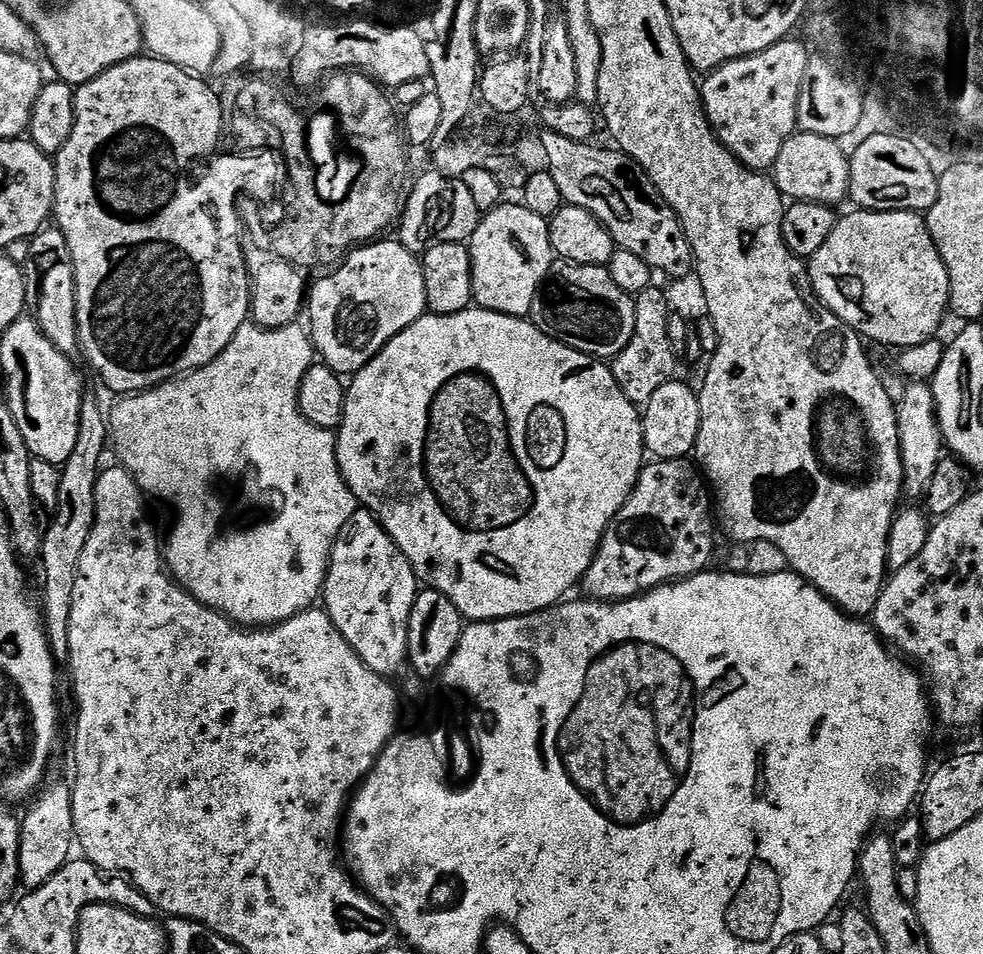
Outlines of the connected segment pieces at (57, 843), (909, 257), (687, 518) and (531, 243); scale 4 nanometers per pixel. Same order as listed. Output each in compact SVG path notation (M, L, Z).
M49 771L43 784L31 797L27 805L28 813L23 813L20 822L20 884L31 890L50 882L58 870L69 863L68 855L74 852L74 814L72 813L72 785L69 777Z
M852 210L845 220L837 219L822 250L811 256L806 265L812 290L820 303L868 342L889 344L895 350L913 348L937 335L944 312L946 316L949 311L948 271L934 246L934 238L930 238L927 219L914 212Z
M687 459L656 460L645 463L640 469L640 480L636 483L636 489L620 507L616 519L608 525L600 539L600 546L592 557L592 564L582 579L582 588L588 591L585 593L591 599L597 602L630 600L634 596L659 588L662 584L695 576L697 572L705 571L711 565L708 563L712 560L714 508L701 473L688 463Z
M501 203L481 219L470 241L472 254L472 298L488 314L527 317L540 285L554 263L549 221L525 208L523 203Z

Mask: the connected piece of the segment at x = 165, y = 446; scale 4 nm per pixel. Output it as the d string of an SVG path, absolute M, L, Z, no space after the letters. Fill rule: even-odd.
M246 322L235 332L234 338L229 342L226 350L204 367L197 368L191 373L177 377L165 384L156 385L144 393L130 394L121 397L109 410L108 434L111 451L114 450L118 458L117 463L131 473L138 482L145 495L156 497L176 509L178 521L164 546L164 560L172 578L185 592L188 592L196 601L216 612L223 613L233 623L253 627L271 627L280 624L280 590L275 592L275 577L279 560L280 544L280 518L286 514L286 510L292 504L292 498L314 494L314 478L328 478L330 474L330 462L337 464L336 438L331 429L314 426L301 414L300 388L302 378L308 373L315 363L315 348L311 337L299 327L291 324L276 329L265 329L252 322ZM230 476L236 476L236 482L228 480ZM236 512L236 522L230 522L230 514Z

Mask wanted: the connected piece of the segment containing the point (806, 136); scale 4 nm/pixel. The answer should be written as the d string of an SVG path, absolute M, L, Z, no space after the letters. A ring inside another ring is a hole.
M797 131L792 135L782 146L782 154L778 154L774 169L774 179L781 197L792 202L805 200L829 206L836 206L840 199L845 199L850 178L849 157L840 147L837 141L818 134Z

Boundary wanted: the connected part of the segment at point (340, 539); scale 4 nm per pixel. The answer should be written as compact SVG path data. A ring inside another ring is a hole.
M359 507L333 542L322 608L363 664L379 676L392 678L400 667L405 667L410 614L417 591L418 581L406 554L398 550L378 517Z

